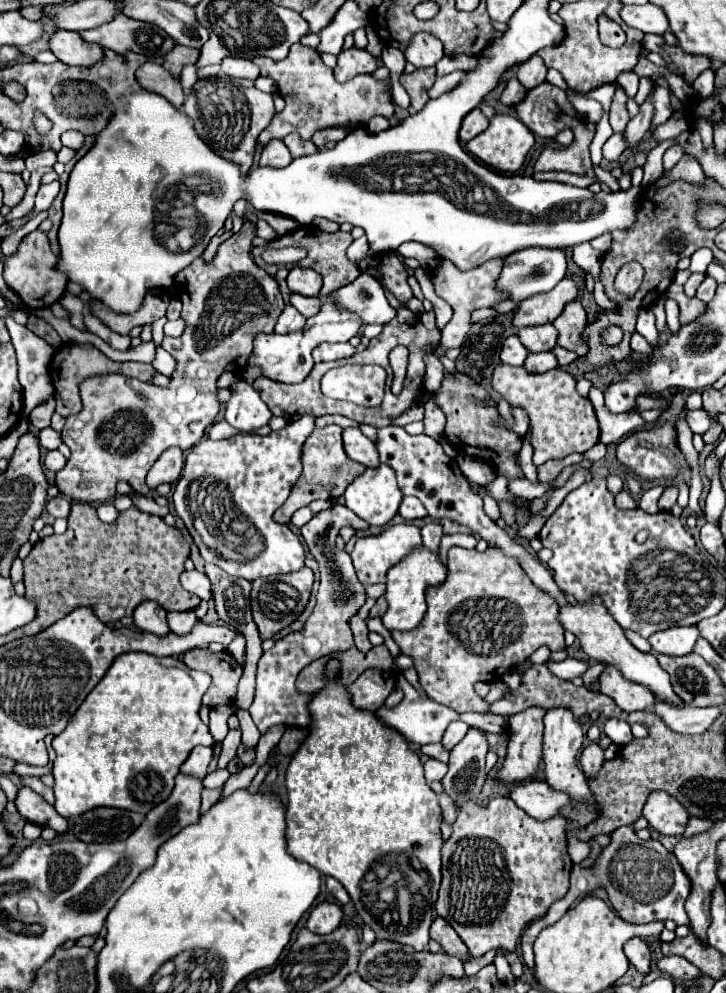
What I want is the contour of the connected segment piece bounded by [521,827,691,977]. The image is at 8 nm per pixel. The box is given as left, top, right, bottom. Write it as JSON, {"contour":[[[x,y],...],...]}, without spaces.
{"contour":[[[623,827],[617,829],[617,833],[611,835],[611,843],[603,849],[599,855],[597,863],[593,869],[583,869],[581,865],[573,865],[571,871],[571,887],[567,895],[559,901],[555,901],[547,915],[541,919],[535,919],[523,933],[521,937],[521,955],[523,955],[523,965],[531,971],[535,977],[535,965],[533,965],[533,941],[539,935],[539,931],[551,923],[555,923],[579,895],[587,895],[589,891],[597,889],[599,885],[607,889],[609,899],[615,907],[615,911],[631,923],[649,923],[649,921],[675,921],[677,925],[689,925],[689,917],[685,911],[685,901],[691,893],[691,879],[685,875],[683,867],[679,865],[677,857],[671,855],[659,855],[659,841],[641,841],[635,833],[633,827]]]}

